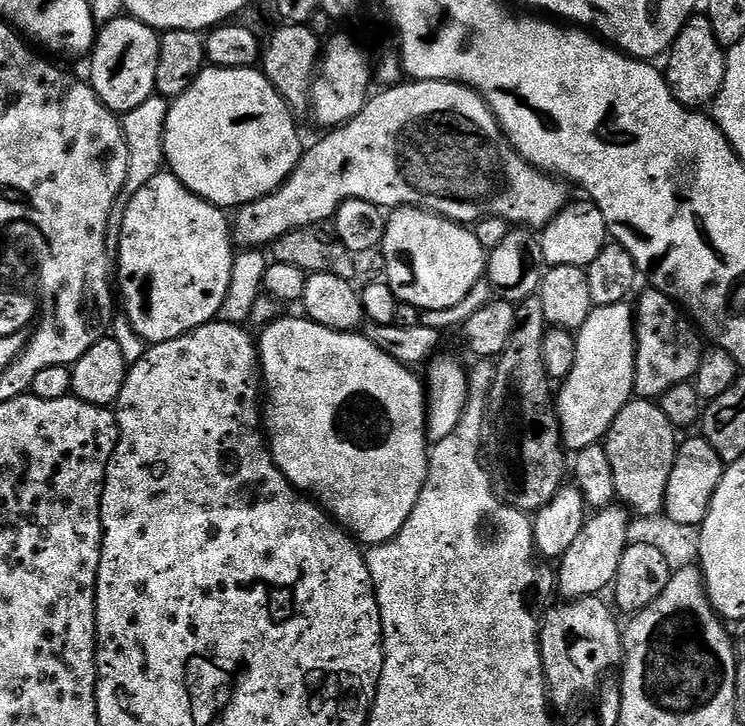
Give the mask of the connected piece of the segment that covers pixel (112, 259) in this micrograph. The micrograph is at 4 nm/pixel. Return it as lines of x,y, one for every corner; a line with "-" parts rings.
158,94
147,99
142,106
123,115
124,136
128,144
128,174
123,188
115,199
114,206
110,210
110,219
106,228
106,270
110,276
115,275
119,266
120,238
122,234
123,219
126,210
133,200
134,194
138,193
146,183
150,182
157,173
162,170
164,164
164,128
165,114
168,112
169,101

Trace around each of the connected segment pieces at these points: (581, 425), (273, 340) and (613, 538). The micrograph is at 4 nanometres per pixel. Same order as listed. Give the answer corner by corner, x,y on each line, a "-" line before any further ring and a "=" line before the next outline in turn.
625,302
614,306
593,307
585,324
578,329
577,357
560,392
555,393
555,412
560,420
560,437
569,453
601,443
614,418
633,399
636,362
636,321
634,308
=
300,314
266,325
264,333
258,336
258,355
262,388
266,393
266,403
262,408
262,428
266,433
266,443
269,452
272,453
272,460
280,467
281,474
289,480
293,488
319,501
324,511
337,521
341,528
351,533
361,545
385,544
386,541
393,540
398,530
406,526
406,518
410,518
418,502
418,494
426,482
428,473
430,441
426,435
426,388
421,377
419,380
409,365
400,364
361,334
355,331
328,329
=
624,506
601,508
589,515
582,526
582,534
574,538
570,550
559,557
560,573
556,580
560,583
560,592
565,601
581,600
584,596
600,596
603,588
611,589
616,582
618,566
622,562
622,554
628,548
628,516
630,512

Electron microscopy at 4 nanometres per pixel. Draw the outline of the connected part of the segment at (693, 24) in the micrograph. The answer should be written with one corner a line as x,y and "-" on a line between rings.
694,14
686,22
686,26
682,26
678,38
667,53
667,60
666,79
679,104
700,110
715,101
722,90
726,74
726,50
720,45
718,38
714,38
714,26
710,26
707,15

